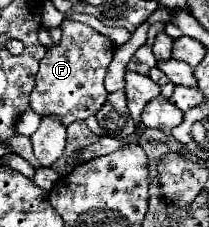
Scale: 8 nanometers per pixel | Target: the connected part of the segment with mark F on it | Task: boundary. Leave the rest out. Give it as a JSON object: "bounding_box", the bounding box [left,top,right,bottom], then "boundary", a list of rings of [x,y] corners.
{"bounding_box":[31,19,113,125],"boundary":[[[65,19],[61,23],[63,37],[59,45],[47,51],[47,55],[39,63],[39,71],[35,75],[35,87],[31,91],[33,111],[41,117],[55,115],[69,125],[79,119],[87,119],[95,115],[107,99],[107,91],[103,87],[103,77],[113,59],[113,43],[79,21]]]}

